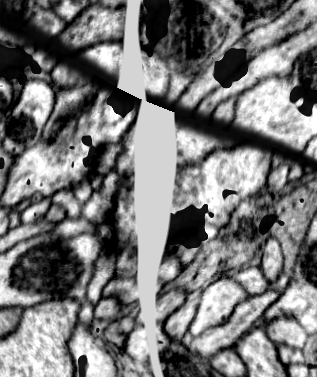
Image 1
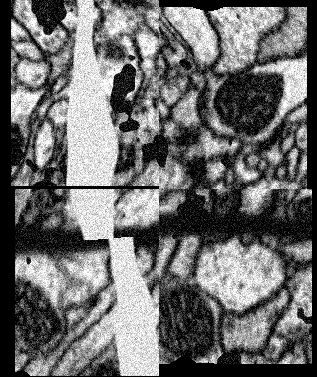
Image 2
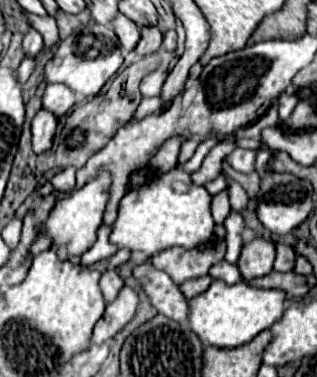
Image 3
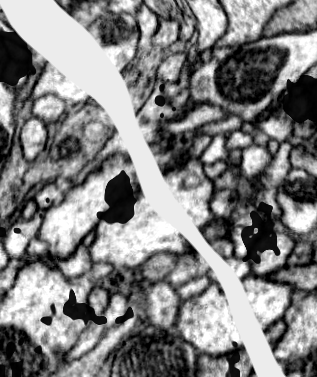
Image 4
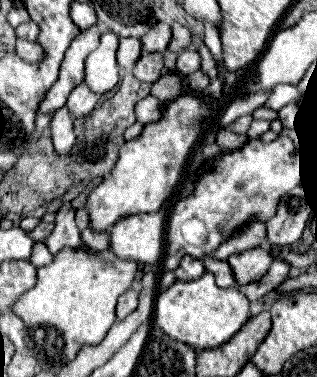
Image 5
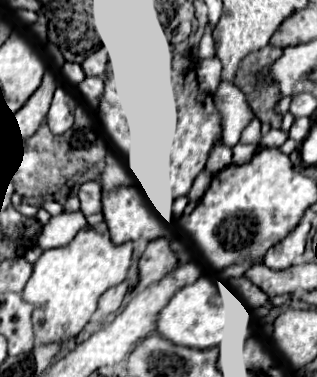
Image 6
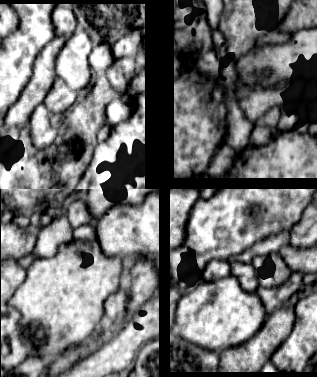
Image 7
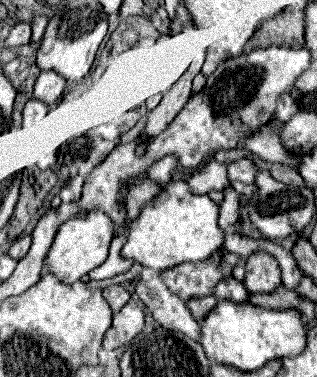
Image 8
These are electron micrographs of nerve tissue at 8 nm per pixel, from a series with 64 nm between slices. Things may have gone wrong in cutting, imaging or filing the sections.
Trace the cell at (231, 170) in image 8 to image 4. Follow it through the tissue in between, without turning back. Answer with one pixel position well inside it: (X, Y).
(255, 158)

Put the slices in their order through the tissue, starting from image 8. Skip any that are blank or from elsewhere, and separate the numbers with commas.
8, 3, 4, 2, 1, 5, 7, 6

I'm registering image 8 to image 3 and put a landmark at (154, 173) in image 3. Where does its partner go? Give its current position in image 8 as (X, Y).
(159, 183)

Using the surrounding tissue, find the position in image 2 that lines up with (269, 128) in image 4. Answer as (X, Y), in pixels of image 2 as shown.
(273, 158)

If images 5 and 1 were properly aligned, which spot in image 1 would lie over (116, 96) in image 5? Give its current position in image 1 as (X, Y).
(216, 273)

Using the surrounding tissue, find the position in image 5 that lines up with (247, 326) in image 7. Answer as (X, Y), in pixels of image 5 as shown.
(225, 326)

